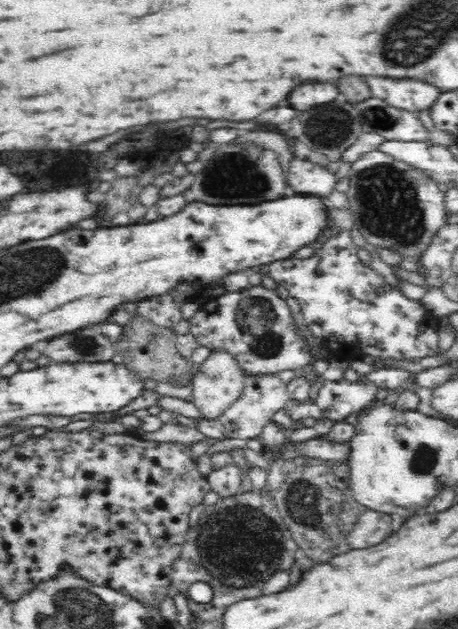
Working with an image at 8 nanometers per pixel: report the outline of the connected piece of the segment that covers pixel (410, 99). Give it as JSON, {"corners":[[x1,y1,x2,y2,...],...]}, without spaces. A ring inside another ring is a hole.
{"corners":[[364,76,374,98,382,98,386,104,400,110,420,113,430,110,435,98,440,94,438,88,422,80,392,80,386,76]]}

